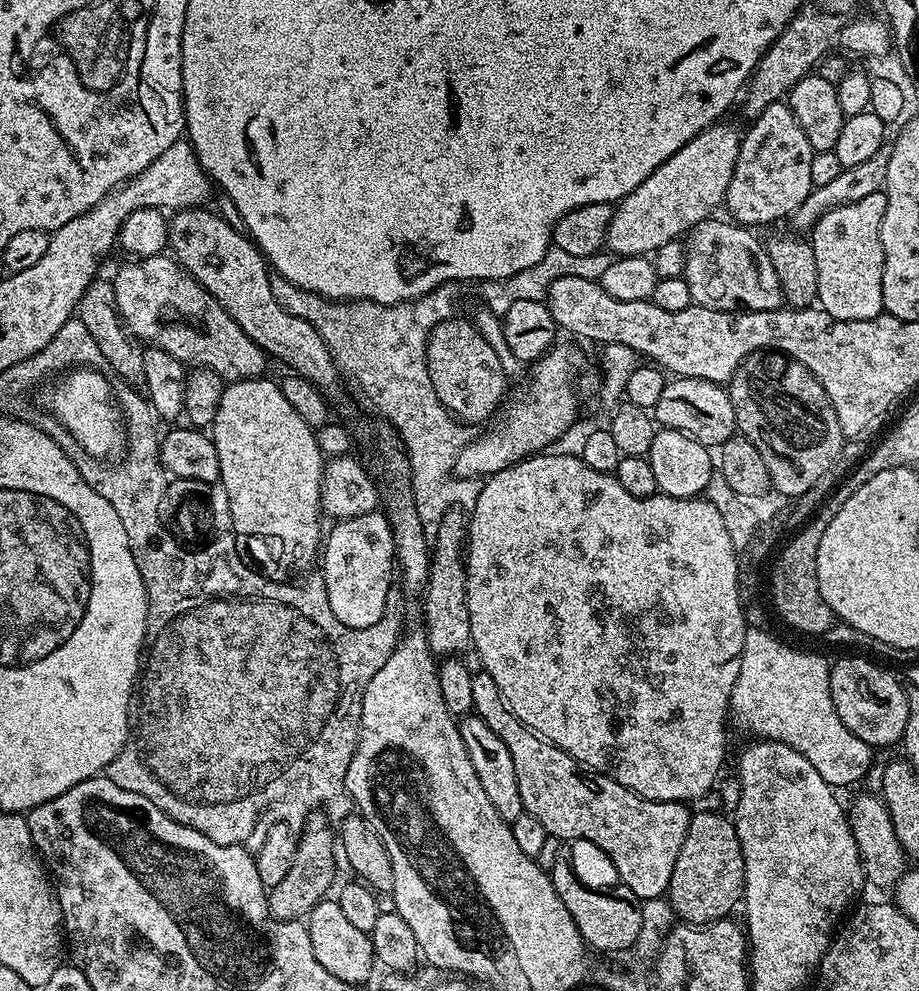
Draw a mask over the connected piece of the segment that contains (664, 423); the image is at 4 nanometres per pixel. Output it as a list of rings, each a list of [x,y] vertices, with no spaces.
[[[672,378],[665,383],[662,398],[658,398],[654,419],[660,428],[673,428],[693,436],[708,449],[719,449],[730,437],[737,435],[736,415],[727,391],[721,385],[698,378]]]

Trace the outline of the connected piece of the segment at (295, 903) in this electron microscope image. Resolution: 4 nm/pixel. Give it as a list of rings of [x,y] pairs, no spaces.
[[[309,823],[302,839],[297,841],[294,862],[290,871],[282,878],[278,886],[269,889],[268,909],[272,916],[279,920],[305,919],[312,912],[313,907],[327,897],[327,892],[334,880],[334,854],[336,855],[332,832],[324,826]]]

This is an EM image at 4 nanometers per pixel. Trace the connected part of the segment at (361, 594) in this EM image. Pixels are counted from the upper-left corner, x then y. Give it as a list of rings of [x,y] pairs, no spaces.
[[[377,510],[358,514],[358,518],[335,521],[331,526],[322,540],[322,582],[326,586],[326,598],[330,598],[330,610],[334,610],[334,618],[338,618],[342,626],[374,626],[388,609],[392,580],[394,584],[396,551],[390,522],[383,511]]]

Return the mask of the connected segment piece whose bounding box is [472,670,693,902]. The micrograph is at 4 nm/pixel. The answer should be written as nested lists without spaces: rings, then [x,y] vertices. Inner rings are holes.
[[[477,671],[472,681],[472,712],[482,718],[482,722],[486,722],[486,726],[490,726],[490,730],[502,738],[502,742],[506,742],[506,750],[510,750],[510,759],[514,762],[514,775],[518,777],[518,794],[522,794],[524,811],[538,818],[538,822],[546,826],[549,836],[556,836],[561,842],[589,840],[597,844],[616,867],[619,883],[630,886],[630,890],[634,890],[642,902],[661,899],[670,886],[670,874],[674,874],[674,862],[678,862],[682,842],[686,842],[686,830],[693,818],[689,805],[679,800],[644,800],[638,793],[631,792],[609,776],[582,770],[575,758],[563,752],[557,744],[551,744],[544,737],[536,735],[508,709],[508,703],[488,672]]]

